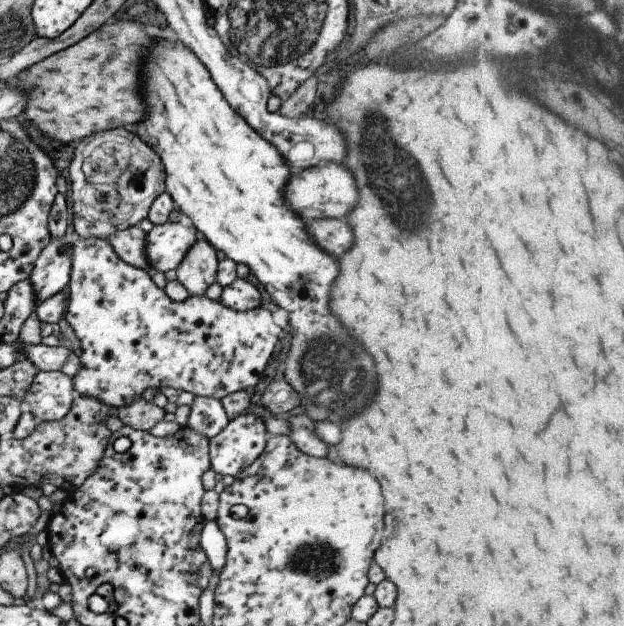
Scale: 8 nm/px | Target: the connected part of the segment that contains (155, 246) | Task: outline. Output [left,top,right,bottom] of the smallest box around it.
[146,223,196,271]

